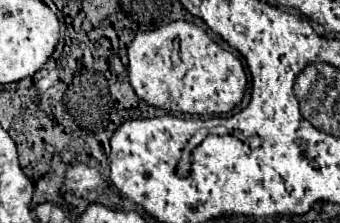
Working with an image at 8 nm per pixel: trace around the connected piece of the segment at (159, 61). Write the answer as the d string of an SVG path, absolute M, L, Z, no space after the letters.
M172 21L152 31L142 31L128 47L128 73L130 83L140 99L148 105L192 115L224 115L230 113L244 97L246 73L238 57L214 43L204 29L190 21Z

